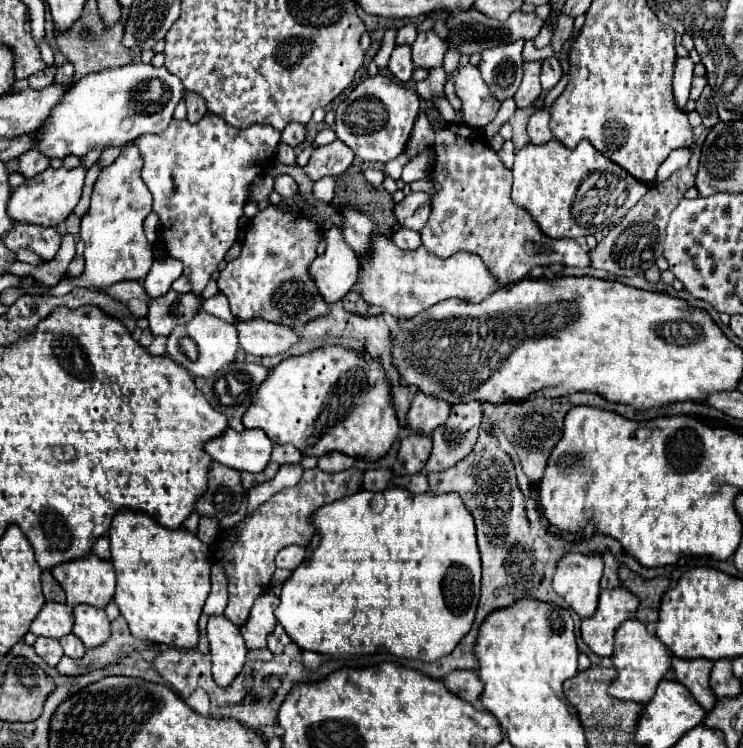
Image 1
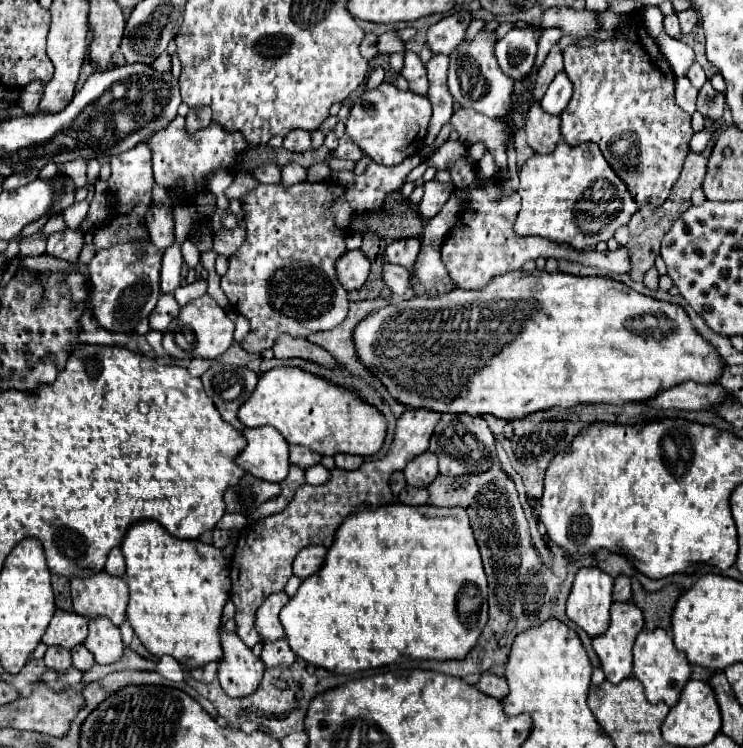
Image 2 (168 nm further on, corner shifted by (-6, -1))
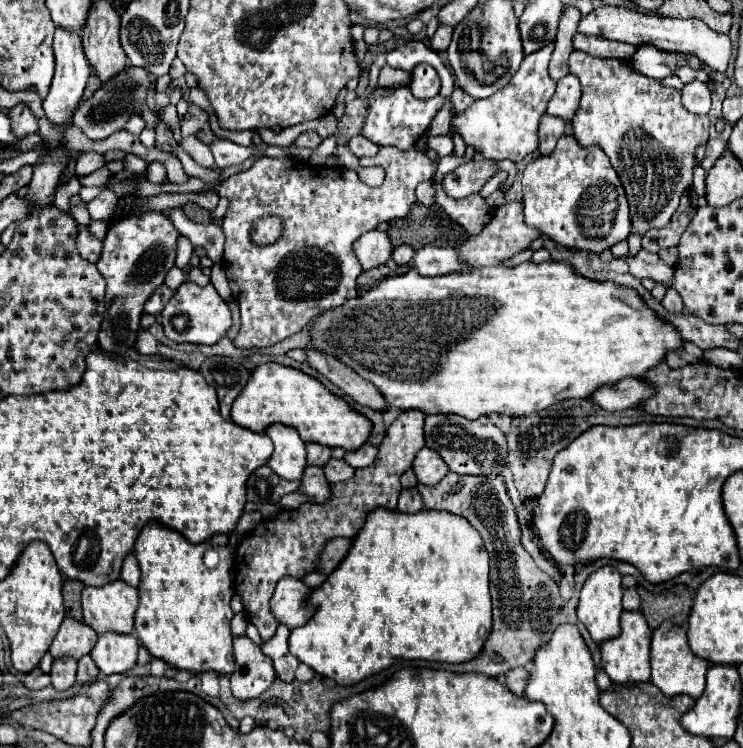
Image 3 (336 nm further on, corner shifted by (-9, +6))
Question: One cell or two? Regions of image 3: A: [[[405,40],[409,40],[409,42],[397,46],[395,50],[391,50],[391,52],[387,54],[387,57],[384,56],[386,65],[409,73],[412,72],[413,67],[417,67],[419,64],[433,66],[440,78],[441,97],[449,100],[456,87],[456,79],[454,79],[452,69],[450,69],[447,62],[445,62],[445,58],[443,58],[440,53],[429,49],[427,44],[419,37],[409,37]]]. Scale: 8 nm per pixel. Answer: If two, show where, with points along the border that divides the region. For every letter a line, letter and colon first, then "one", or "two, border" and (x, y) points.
A: one

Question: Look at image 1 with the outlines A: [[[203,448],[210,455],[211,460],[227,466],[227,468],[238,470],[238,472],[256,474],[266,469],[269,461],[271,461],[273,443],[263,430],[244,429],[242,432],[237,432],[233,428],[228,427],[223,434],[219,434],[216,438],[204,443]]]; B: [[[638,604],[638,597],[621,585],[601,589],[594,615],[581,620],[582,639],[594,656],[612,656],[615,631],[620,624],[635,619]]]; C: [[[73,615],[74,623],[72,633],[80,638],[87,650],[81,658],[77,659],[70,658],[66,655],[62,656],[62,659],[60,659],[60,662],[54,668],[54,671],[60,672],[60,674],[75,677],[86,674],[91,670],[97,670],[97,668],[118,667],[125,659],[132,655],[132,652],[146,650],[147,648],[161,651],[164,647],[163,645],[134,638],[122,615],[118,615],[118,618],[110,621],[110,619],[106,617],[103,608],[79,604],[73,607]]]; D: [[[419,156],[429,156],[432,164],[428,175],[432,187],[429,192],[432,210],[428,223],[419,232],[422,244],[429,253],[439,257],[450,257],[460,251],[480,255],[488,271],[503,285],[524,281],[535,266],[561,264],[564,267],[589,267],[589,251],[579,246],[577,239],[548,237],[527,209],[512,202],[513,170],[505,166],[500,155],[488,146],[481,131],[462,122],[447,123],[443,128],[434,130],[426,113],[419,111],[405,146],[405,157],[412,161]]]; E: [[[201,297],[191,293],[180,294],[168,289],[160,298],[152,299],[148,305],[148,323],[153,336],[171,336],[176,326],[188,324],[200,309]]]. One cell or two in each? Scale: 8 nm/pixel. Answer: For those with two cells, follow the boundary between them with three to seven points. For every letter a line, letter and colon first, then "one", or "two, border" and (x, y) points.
A: one
B: one
C: two, border (111, 621), (110, 635), (98, 645), (87, 649)
D: one
E: one

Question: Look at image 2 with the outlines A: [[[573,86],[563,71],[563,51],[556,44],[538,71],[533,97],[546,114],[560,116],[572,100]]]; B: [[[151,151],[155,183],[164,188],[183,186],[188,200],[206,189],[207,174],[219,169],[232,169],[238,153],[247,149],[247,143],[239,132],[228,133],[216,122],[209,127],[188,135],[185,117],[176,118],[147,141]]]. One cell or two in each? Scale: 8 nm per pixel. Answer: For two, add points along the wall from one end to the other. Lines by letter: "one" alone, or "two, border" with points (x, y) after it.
A: two, border (562, 69), (551, 80), (545, 93), (538, 100)
B: one

